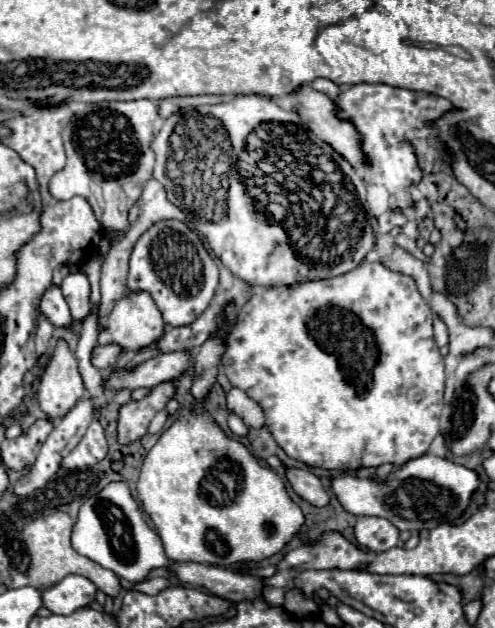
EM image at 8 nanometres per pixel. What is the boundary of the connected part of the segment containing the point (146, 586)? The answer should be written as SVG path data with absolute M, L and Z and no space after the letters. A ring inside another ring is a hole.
M148 578L148 580L142 580L138 584L134 584L130 590L136 590L136 592L142 592L142 594L148 594L148 596L154 596L158 592L162 592L164 588L168 586L168 580L166 578Z

